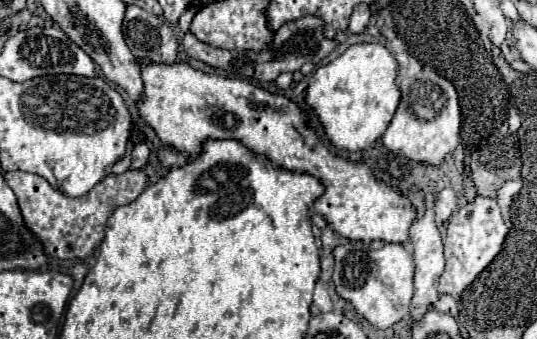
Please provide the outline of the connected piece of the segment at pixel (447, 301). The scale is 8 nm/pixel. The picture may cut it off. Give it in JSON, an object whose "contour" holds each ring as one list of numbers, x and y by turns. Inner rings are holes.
{"contour":[[443,295,435,303,435,311,445,311,451,315,457,315,457,303,450,295]]}

